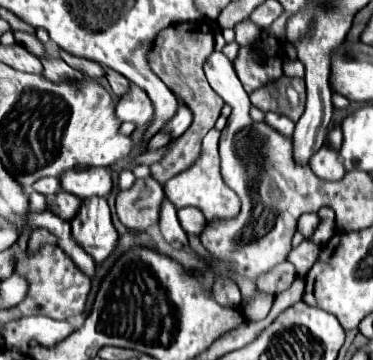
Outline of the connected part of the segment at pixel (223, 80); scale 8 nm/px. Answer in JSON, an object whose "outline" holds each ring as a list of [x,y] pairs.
{"outline":[[[214,52],[204,64],[204,74],[210,82],[210,86],[216,90],[216,94],[232,106],[230,118],[250,118],[248,108],[250,108],[250,98],[242,90],[242,84],[234,72],[232,62],[222,54]]]}

